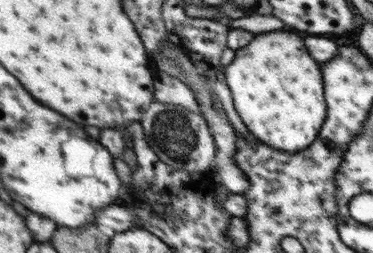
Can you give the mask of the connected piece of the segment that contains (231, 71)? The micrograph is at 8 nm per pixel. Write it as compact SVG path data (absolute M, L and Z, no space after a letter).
M285 31L261 33L255 35L247 47L240 47L235 52L233 61L224 67L224 74L225 83L231 91L234 107L241 121L261 143L266 143L279 151L299 153L307 149L315 141L325 121L325 99L319 63L313 61L311 55L307 53L303 39L295 33Z

